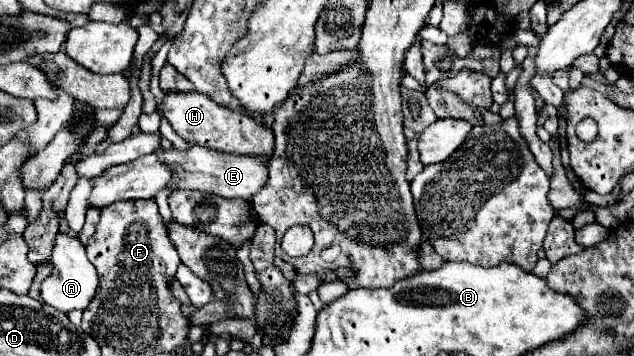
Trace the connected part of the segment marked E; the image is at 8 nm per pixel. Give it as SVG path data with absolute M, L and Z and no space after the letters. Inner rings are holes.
M191 145L189 153L183 155L179 149L159 149L159 157L171 165L173 169L173 181L169 183L171 187L177 189L189 189L189 191L203 191L203 193L215 193L227 199L239 197L239 199L253 199L255 193L265 187L269 179L269 157L265 155L233 155L233 153L223 153L223 151L211 151L199 145Z

